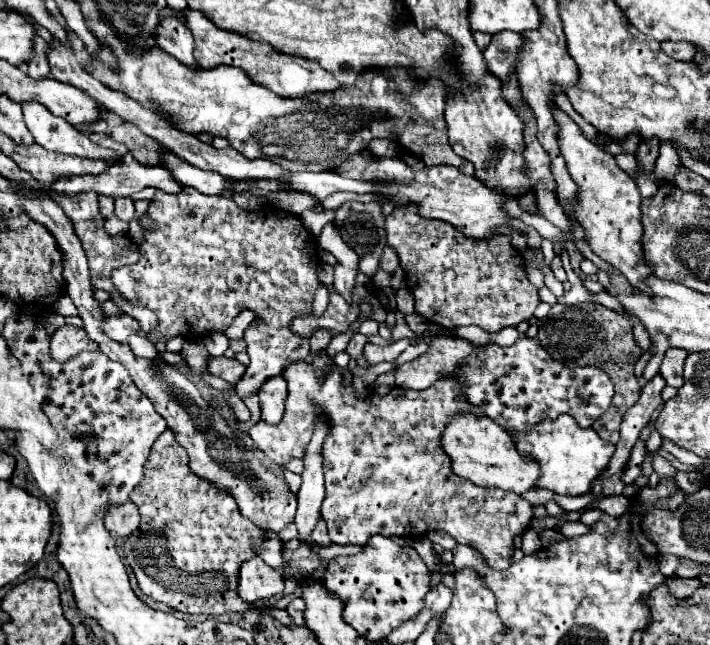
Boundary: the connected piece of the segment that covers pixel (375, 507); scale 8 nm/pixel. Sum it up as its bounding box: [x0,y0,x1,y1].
[248,360,534,570]

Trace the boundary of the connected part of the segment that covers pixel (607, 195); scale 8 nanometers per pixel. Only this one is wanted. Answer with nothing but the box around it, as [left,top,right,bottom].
[556,108,654,296]

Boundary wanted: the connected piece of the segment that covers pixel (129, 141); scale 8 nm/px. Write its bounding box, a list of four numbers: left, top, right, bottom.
[110,122,160,166]

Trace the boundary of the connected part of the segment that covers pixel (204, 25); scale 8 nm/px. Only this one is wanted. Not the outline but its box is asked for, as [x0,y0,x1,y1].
[186,10,342,96]

